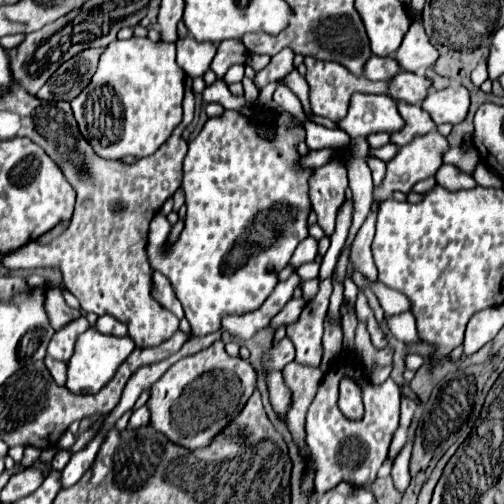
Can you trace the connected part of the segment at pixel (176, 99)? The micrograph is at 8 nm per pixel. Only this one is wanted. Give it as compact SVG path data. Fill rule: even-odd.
M128 38L128 40L114 40L108 44L104 54L100 56L100 64L92 82L72 100L74 118L80 126L84 138L92 144L92 148L102 158L124 158L136 156L144 158L156 152L172 130L182 122L182 98L184 98L184 80L186 72L176 62L176 44L168 44L164 40L150 40L150 38Z

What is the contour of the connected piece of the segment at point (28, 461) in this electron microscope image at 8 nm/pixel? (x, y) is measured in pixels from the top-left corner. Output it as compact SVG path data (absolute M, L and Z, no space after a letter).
M27 446L24 451L24 458L20 462L21 470L25 470L26 468L29 468L36 459L40 457L41 450L38 448L35 448L33 446Z

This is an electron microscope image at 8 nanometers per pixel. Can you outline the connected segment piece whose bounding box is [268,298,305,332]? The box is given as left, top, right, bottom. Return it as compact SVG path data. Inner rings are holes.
M292 298L284 308L270 320L270 330L276 332L280 326L288 325L295 322L300 315L300 308L305 306L303 298L294 299Z

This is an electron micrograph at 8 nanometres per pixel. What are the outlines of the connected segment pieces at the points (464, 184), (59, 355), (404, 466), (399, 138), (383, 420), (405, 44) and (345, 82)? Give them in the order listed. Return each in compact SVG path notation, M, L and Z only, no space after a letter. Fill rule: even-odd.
M443 164L436 173L435 179L438 185L450 191L470 189L476 186L476 182L470 174L462 172L450 164Z
M80 316L78 320L72 320L72 324L66 324L64 328L60 328L58 332L54 332L50 344L48 344L48 356L68 362L68 356L72 356L72 348L76 344L76 338L86 332L90 328L88 320L84 316Z
M408 440L392 466L392 480L394 480L394 486L400 494L404 494L404 490L408 488L408 480L410 480L408 462L410 462L410 458L412 458L412 442Z
M398 102L398 110L400 110L400 116L404 118L404 122L406 122L406 126L400 132L392 134L392 142L398 148L410 144L412 138L424 136L424 134L428 134L428 132L432 132L436 128L432 124L432 116L428 116L428 112L424 112L420 106Z
M338 358L330 366L328 374L324 376L314 402L308 408L306 416L306 444L314 458L316 466L316 494L324 494L336 488L342 480L356 486L370 486L388 456L390 442L394 432L400 426L400 388L394 380L386 380L384 384L376 386L364 378L362 366L356 358ZM342 376L356 376L356 382L362 386L364 398L364 418L362 420L346 420L338 410L338 382Z
M422 18L414 20L396 52L396 60L400 68L408 72L426 70L438 60L438 56L440 56L438 48L432 46L432 42L428 40L428 34L424 32Z
M308 56L304 60L304 64L308 66L306 80L310 86L310 104L312 104L312 110L316 116L324 116L330 120L342 120L348 114L348 104L350 104L352 94L356 94L356 92L388 94L388 82L372 82L372 80L352 76L352 72L348 72L348 68L344 68L342 64L312 60L312 56Z

